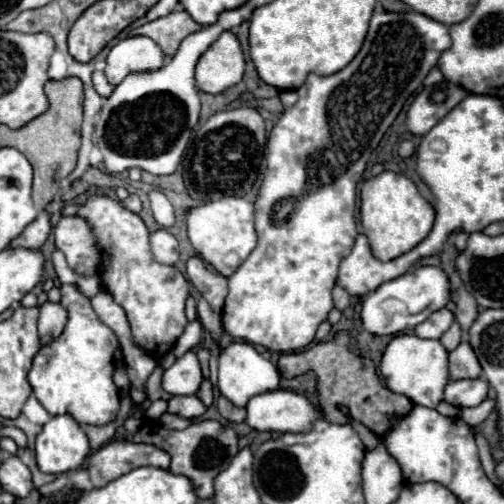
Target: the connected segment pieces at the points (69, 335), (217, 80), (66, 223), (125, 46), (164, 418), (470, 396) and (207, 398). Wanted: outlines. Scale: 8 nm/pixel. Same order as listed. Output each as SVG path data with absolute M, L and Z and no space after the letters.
M61 285L61 305L67 309L67 323L63 333L49 345L41 347L33 359L29 371L29 383L35 397L51 415L69 413L81 425L107 425L115 421L119 413L119 391L113 383L113 351L119 347L115 333L101 323L97 313L91 307L91 301L79 291L77 285Z
M225 31L197 61L195 83L203 93L221 93L243 79L245 59L237 37Z
M61 217L61 221L55 227L55 233L55 247L63 251L69 267L83 277L95 275L101 263L101 251L89 225L79 217Z
M149 37L121 39L107 55L105 77L111 85L119 85L131 73L155 71L165 63L161 47Z
M163 413L159 421L161 421L161 425L167 427L167 429L187 429L187 425L193 423L193 421L189 421L189 419L183 419L183 417L179 417L179 415L173 415L173 413Z
M483 379L449 381L445 387L445 401L455 407L477 407L489 393L489 383Z
M205 379L205 381L201 383L201 387L199 387L199 391L197 391L197 397L203 401L205 407L209 407L209 405L213 403L213 389L211 389L209 379Z

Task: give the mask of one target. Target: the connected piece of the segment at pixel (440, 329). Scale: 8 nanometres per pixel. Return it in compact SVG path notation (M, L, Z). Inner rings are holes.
M443 307L443 309L431 313L423 323L419 323L415 327L415 335L427 337L427 339L439 339L451 327L453 321L455 321L455 315L447 307Z

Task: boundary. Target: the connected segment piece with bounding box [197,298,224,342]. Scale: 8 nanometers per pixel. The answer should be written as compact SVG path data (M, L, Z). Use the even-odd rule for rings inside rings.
M200 298L197 301L197 315L202 325L210 332L213 340L219 342L224 332L221 314L214 312L207 301Z

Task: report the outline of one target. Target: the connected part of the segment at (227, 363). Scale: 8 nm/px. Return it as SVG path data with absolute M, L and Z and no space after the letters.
M233 341L231 345L221 349L219 355L219 391L225 395L233 405L245 407L253 395L275 391L279 387L279 371L277 367L261 357L251 343Z

